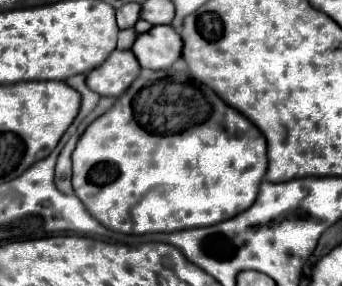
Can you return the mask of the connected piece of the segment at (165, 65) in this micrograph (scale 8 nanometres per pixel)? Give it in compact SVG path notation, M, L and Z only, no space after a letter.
M157 25L141 33L133 45L133 53L143 69L169 69L181 57L181 37L171 25Z

